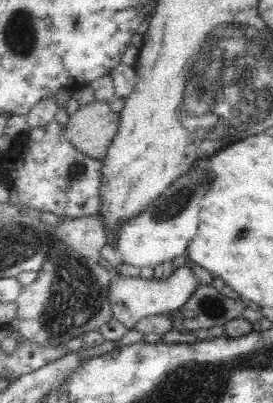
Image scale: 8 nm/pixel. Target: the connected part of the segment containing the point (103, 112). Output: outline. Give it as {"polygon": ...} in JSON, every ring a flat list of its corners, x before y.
{"polygon":[[93,101,69,116,66,138,73,148,101,162,119,127,119,114,109,104]]}

